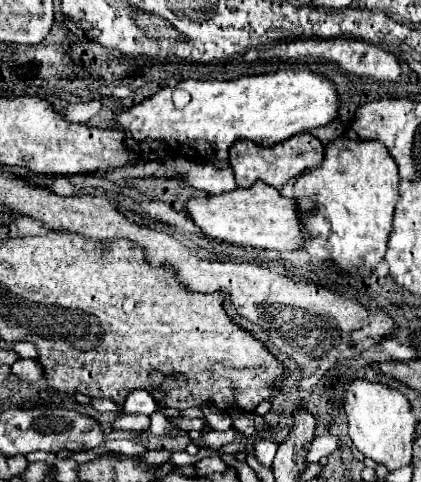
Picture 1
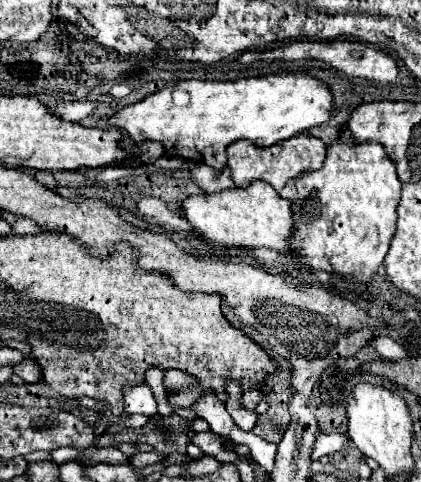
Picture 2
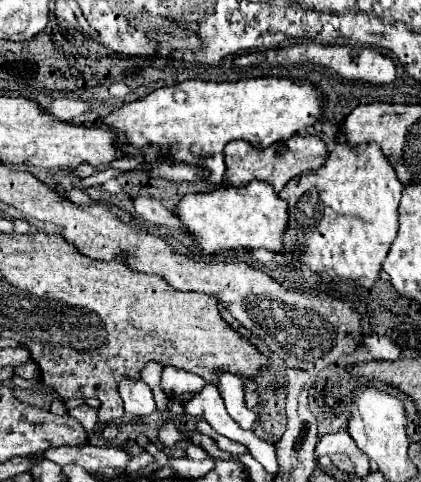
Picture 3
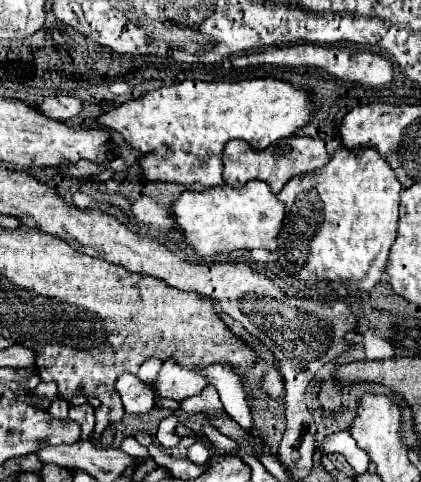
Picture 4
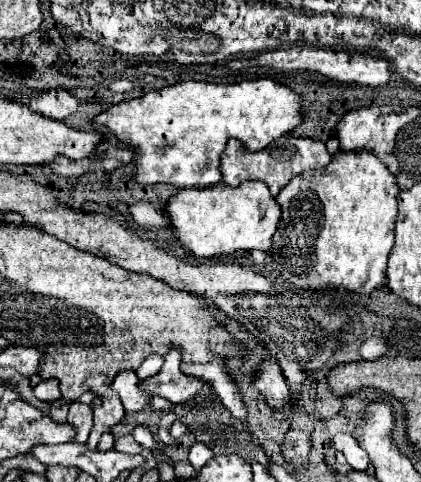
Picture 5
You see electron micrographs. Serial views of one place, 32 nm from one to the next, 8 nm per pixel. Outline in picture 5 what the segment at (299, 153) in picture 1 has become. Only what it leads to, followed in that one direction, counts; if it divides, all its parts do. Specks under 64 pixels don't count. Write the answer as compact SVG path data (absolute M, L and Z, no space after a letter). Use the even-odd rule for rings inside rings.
M284 136L280 140L274 140L268 148L260 150L260 152L250 152L242 146L240 140L228 140L226 150L222 152L222 178L224 184L228 186L238 186L246 180L262 180L268 184L270 192L276 196L294 176L306 172L306 170L314 170L314 168L324 168L328 162L332 160L332 156L328 154L324 142L320 140L312 140L312 138L294 138L294 136Z

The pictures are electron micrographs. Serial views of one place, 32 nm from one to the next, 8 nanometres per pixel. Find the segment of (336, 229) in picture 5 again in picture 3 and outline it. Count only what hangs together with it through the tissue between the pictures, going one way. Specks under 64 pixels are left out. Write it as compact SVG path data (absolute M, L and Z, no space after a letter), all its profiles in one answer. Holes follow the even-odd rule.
M338 142L320 170L292 178L278 194L288 200L290 210L290 228L288 236L284 236L284 250L280 252L284 264L288 264L288 268L296 268L302 276L318 272L326 272L328 276L358 276L360 284L370 288L376 282L388 248L398 232L398 202L402 188L404 186L398 182L396 172L380 146L350 146L346 142Z

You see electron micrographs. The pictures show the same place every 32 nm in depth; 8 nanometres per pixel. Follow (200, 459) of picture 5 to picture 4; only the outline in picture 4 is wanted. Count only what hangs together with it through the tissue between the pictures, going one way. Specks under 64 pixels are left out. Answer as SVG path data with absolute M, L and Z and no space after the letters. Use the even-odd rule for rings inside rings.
M194 442L190 448L188 448L188 458L196 464L204 464L208 458L210 458L210 450L202 444L202 442Z

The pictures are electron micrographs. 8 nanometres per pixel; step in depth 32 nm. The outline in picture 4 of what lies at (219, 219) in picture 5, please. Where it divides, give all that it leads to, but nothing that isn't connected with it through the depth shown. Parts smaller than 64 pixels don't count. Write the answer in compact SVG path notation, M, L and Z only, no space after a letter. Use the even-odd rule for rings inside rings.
M250 180L242 188L224 184L206 192L182 192L172 206L172 214L178 222L178 230L186 236L196 254L212 256L218 252L234 252L240 248L278 250L276 238L284 222L284 204L272 194L268 184Z

